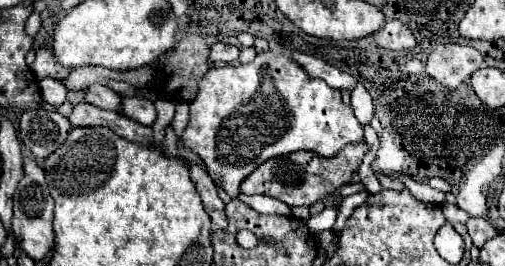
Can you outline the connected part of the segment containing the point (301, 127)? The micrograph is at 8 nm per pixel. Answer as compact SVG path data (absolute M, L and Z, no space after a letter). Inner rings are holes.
M271 50L259 52L249 64L209 68L199 80L197 98L189 104L189 124L183 132L185 146L201 156L201 160L207 164L209 176L231 198L239 196L239 184L243 178L269 158L297 150L315 152L321 158L333 158L347 144L357 144L363 140L363 126L357 122L351 106L343 104L339 90L327 86L321 78L311 78L293 58Z

